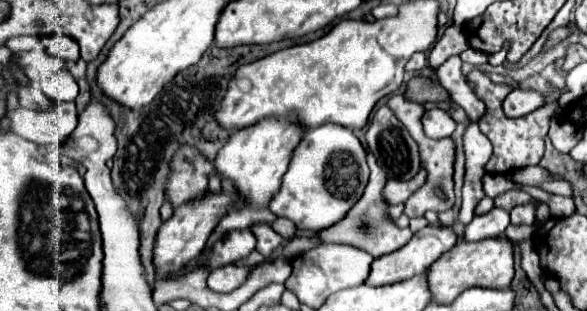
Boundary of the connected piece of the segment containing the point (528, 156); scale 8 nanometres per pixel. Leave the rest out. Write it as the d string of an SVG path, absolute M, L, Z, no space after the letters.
M472 70L466 76L466 80L476 84L476 96L486 104L486 114L480 118L480 130L488 136L488 140L494 146L494 154L488 160L488 164L484 166L486 172L490 172L490 174L506 174L506 172L512 172L516 168L524 168L524 166L538 164L540 158L544 156L544 138L548 134L550 118L557 108L558 102L548 102L542 108L522 117L508 118L504 114L504 110L502 110L502 102L514 90L512 86L492 82L480 70Z

